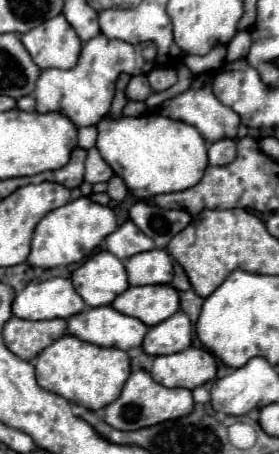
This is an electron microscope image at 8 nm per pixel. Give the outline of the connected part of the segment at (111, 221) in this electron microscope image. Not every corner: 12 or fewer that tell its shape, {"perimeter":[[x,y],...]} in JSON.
{"perimeter":[[80,197],[40,219],[28,263],[78,263],[116,229],[110,207]]}

